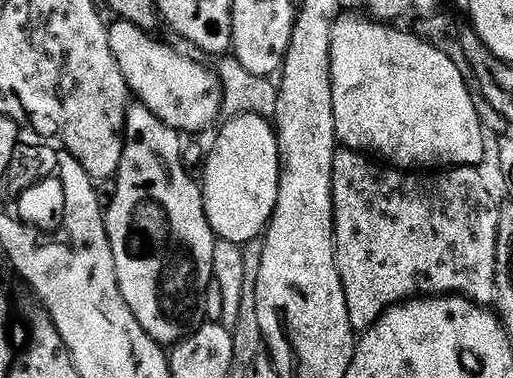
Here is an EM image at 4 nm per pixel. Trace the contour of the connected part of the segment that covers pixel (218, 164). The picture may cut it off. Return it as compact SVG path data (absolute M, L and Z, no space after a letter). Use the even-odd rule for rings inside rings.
M240 114L229 118L227 124L218 133L210 154L206 157L206 170L200 176L202 198L206 208L206 218L214 228L215 238L230 242L239 247L250 240L261 238L270 224L278 198L278 178L280 176L280 154L278 152L278 135L275 126L267 118L254 114Z

